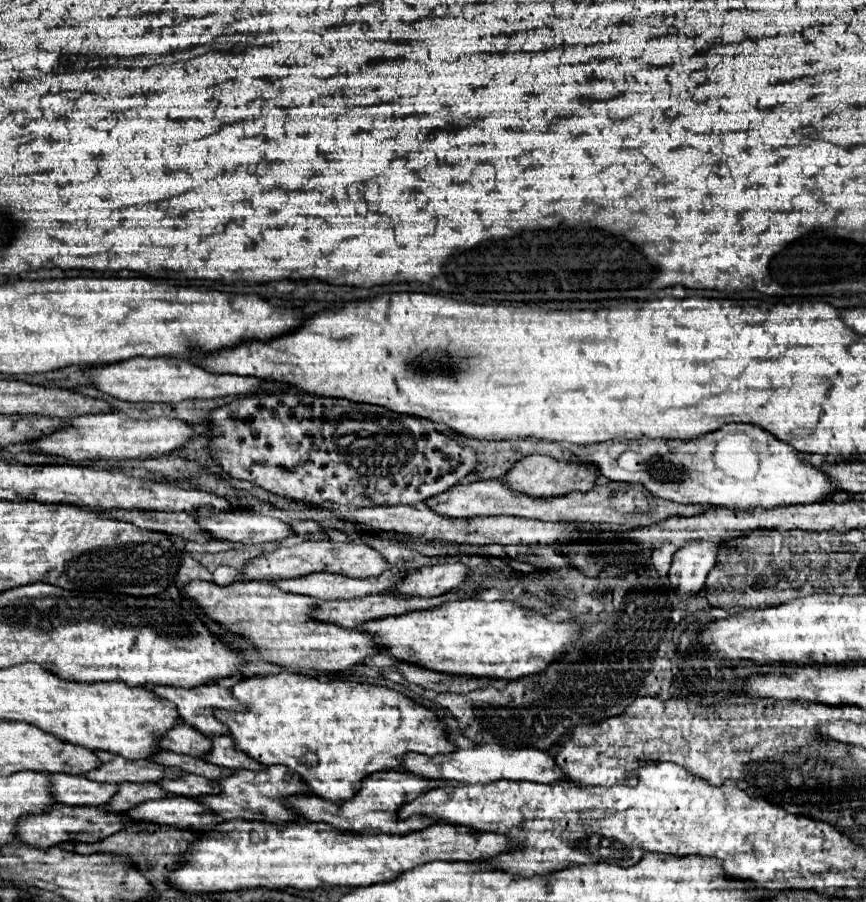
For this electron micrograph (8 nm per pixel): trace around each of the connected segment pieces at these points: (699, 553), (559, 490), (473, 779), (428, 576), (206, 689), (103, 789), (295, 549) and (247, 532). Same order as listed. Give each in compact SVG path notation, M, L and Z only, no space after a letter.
M692 541L674 553L668 573L670 587L680 597L696 595L704 589L710 569L716 565L716 545L710 541Z
M528 455L524 459L520 459L510 471L508 475L504 475L500 481L506 483L510 489L520 491L524 495L536 497L536 499L550 499L550 497L560 497L572 491L590 491L594 487L596 481L596 473L592 473L594 467L586 465L586 463L568 463L568 461L556 461L550 459L546 455Z
M480 745L476 749L456 749L448 755L426 757L418 753L410 753L402 765L406 771L416 773L428 779L444 779L450 783L492 783L492 781L532 781L532 783L552 783L564 781L560 777L560 769L556 769L556 761L548 751L538 751L532 747L516 747L508 749L502 745Z
M440 563L434 567L422 567L408 573L408 577L404 577L404 581L396 585L396 589L390 589L390 593L404 593L404 597L436 597L440 593L464 587L466 571L468 569L462 563Z
M208 683L192 689L180 687L154 687L156 695L174 701L184 723L202 731L204 735L224 735L228 727L214 717L214 709L244 709L240 701L234 701L232 691L220 687L218 683Z
M50 775L54 799L64 805L74 807L98 807L112 801L118 791L118 785L98 783L86 775Z
M300 541L292 547L278 547L262 557L252 559L244 567L246 579L288 579L288 577L302 577L316 571L338 573L346 577L378 577L390 569L388 561L370 545L366 543L334 543L334 541Z
M228 511L228 513L216 513L216 517L200 517L198 523L206 533L210 533L212 539L232 543L238 541L246 545L284 541L286 537L292 535L288 525L278 519L250 515L244 511Z

